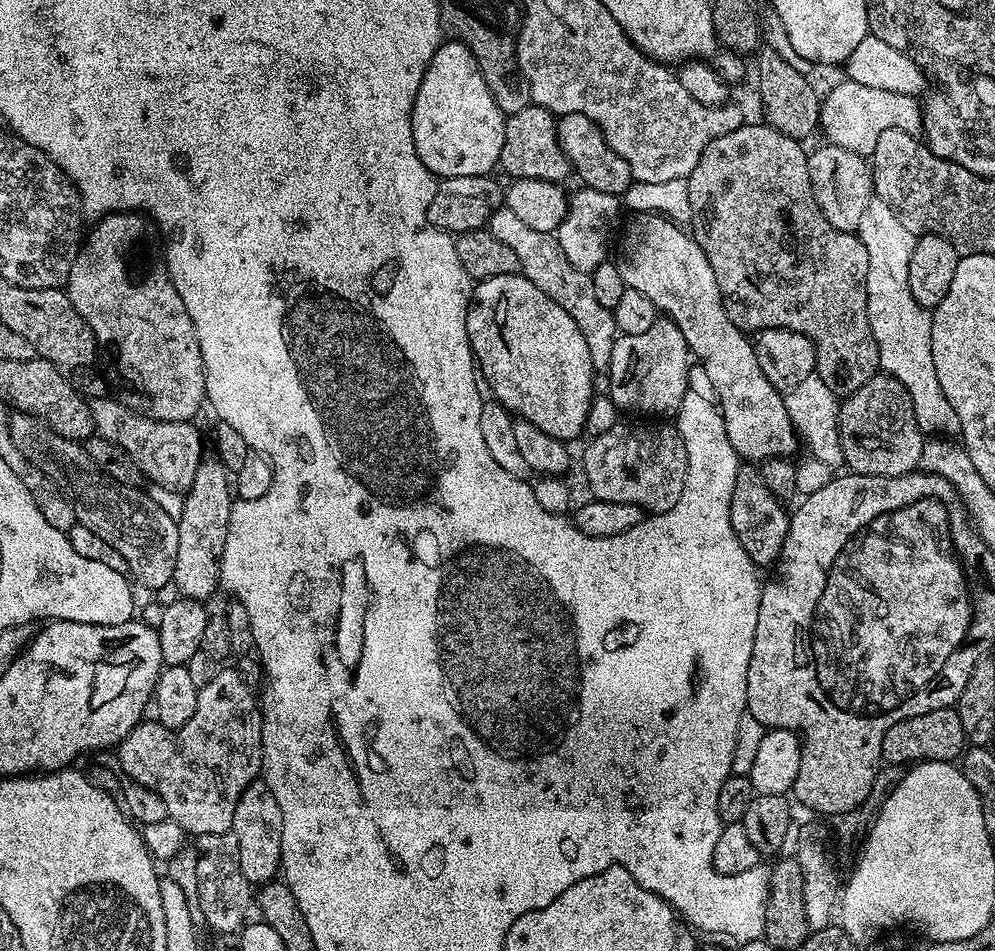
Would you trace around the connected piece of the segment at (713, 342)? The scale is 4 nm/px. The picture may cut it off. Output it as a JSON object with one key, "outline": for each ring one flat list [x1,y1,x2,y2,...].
{"outline":[[640,214,624,232,621,242,618,263,622,282,625,288,638,290,646,294,650,302,654,302,657,313,666,316,682,330,688,343,688,351,705,368,707,377,714,384,716,401,726,422,726,434,730,434,730,446,734,446,736,455,744,462,763,462,779,456,788,458,798,443,798,433,791,422,790,414,784,405,785,397,762,374,762,366,758,366,758,358,753,341,749,339,743,328,736,325,726,314,726,306,722,302,722,294,718,290,718,282,714,278,714,270,700,249,699,244,684,232,669,217,659,214]]}

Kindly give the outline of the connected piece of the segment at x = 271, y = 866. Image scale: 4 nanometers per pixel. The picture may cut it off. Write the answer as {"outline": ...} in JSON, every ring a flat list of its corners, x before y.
{"outline":[[262,778,253,780,250,786,246,786,242,798,238,798,238,806,234,806,231,830,238,838,238,858,242,874,246,874,246,878,253,886,277,879,280,872,283,829,282,814,278,810,278,802,274,802,274,794,270,794]]}

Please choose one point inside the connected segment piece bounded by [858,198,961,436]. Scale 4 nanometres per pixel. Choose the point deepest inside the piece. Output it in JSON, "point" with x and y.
{"point":[901,326]}

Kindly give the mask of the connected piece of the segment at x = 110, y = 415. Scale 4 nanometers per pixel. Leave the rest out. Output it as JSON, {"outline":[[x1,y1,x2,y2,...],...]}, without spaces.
{"outline":[[111,395,108,396,100,396,96,401,94,399,91,401,92,426,95,435,114,442,114,446,130,454,130,458,147,479,149,476,152,484,162,486,171,492,181,494,187,492,205,455,204,444,200,441,200,432,195,428,195,423,186,420,182,422,155,420,130,410,119,400]]}

